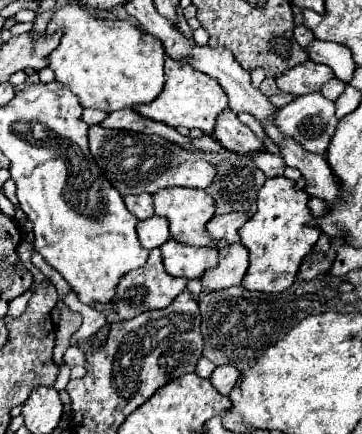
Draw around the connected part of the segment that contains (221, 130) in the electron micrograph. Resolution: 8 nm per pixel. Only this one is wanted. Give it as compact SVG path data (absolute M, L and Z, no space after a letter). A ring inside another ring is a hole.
M224 110L218 116L214 134L226 150L232 150L234 154L240 154L240 156L252 158L266 150L264 142L248 126L244 126L232 110Z

